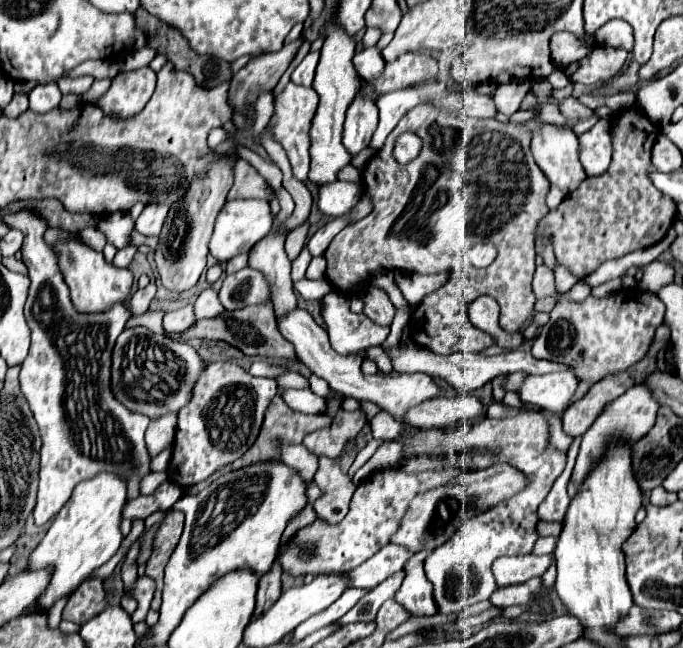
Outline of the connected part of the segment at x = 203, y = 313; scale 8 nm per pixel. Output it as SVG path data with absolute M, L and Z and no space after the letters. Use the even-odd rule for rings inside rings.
M208 285L208 287L200 293L200 297L196 299L194 311L196 311L196 319L216 317L216 315L222 313L222 303L218 301L218 291L216 291L212 285Z

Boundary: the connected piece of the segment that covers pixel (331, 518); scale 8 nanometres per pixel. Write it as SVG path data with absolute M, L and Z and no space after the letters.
M320 457L320 467L314 475L316 485L324 491L324 495L314 503L314 511L318 517L328 523L338 523L348 513L348 503L356 489L354 481L340 471L340 467L326 457Z

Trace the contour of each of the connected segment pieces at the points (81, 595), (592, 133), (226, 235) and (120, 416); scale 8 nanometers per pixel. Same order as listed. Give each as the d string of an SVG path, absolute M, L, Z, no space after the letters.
M98 577L86 579L82 583L82 589L76 589L72 595L68 597L68 603L62 611L64 621L84 625L86 621L90 621L108 607L108 591L104 589L104 581Z
M600 119L590 131L580 137L580 163L588 175L602 175L612 157L612 141L610 141L610 123Z
M236 199L236 201L226 201L226 207L218 213L216 219L216 229L210 239L210 253L220 261L228 261L234 255L248 253L256 241L260 241L272 227L272 211L268 201L262 199Z
M18 209L10 213L10 221L6 221L12 229L20 229L24 233L22 245L22 261L28 267L28 277L32 281L28 301L24 307L26 321L32 329L32 347L20 369L20 387L22 395L34 413L34 419L40 427L42 437L42 457L40 457L40 487L38 487L38 503L34 511L36 525L44 525L50 521L70 499L72 489L90 477L96 477L102 471L116 473L126 481L128 499L140 495L140 481L152 473L150 455L144 443L144 431L148 427L148 419L144 415L134 415L122 403L118 403L110 391L110 355L116 343L116 337L124 329L130 319L130 309L124 305L116 305L106 313L84 315L78 313L70 301L70 289L62 277L58 265L58 253L46 245L44 231L48 229L48 221L38 217L34 209Z

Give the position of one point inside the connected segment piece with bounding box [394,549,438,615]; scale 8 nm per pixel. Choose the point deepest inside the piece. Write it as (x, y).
(415, 594)

